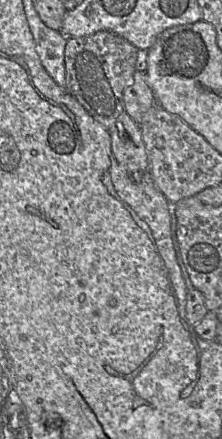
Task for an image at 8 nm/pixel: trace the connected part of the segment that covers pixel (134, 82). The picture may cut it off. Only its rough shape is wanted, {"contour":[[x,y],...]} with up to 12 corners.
{"contour":[[135,71],[124,111],[140,125],[156,103],[146,71]]}

